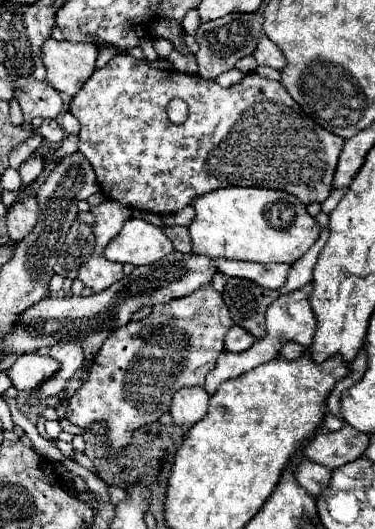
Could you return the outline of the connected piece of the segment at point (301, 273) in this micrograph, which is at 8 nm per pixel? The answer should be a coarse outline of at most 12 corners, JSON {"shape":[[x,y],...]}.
{"shape":[[327,229],[289,271],[281,293],[313,281],[319,249],[327,243]]}

